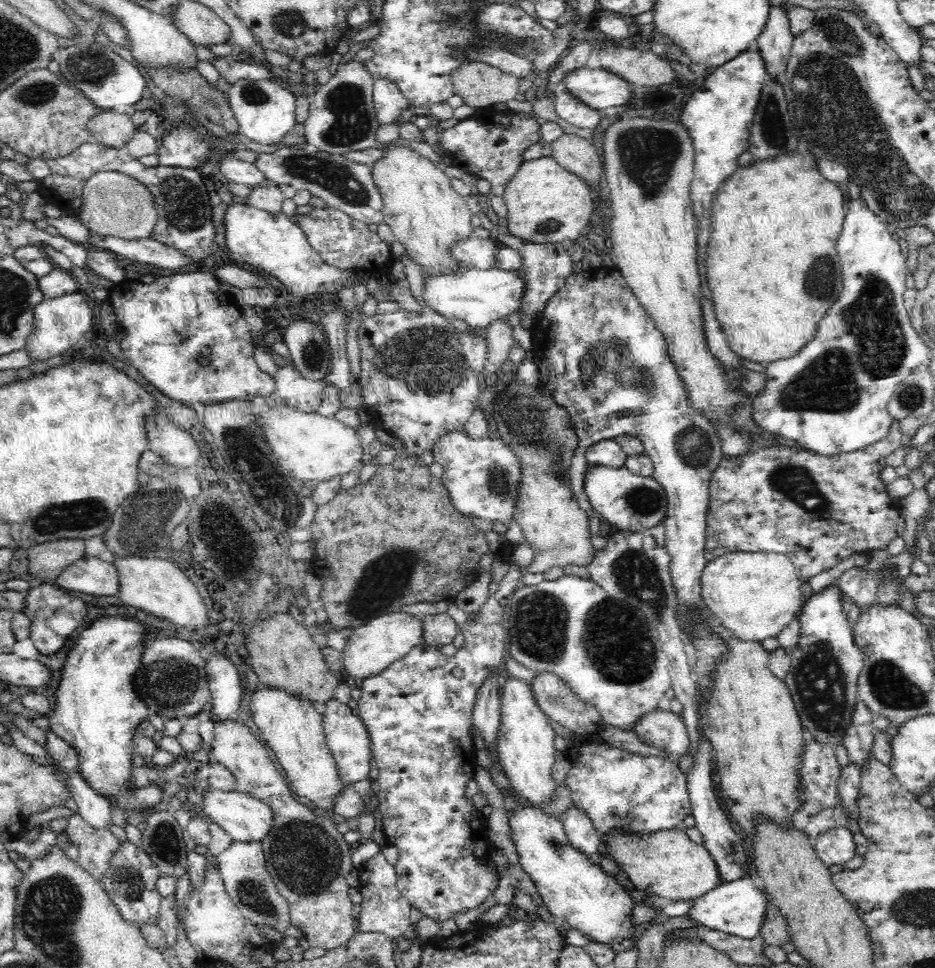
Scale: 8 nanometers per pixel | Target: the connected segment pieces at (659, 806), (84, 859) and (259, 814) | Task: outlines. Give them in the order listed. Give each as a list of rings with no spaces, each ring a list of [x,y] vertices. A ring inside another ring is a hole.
[[[596,740],[566,753],[572,764],[566,778],[566,784],[572,790],[572,802],[588,817],[593,832],[601,840],[614,832],[625,836],[648,836],[676,827],[682,829],[684,818],[692,814],[686,775],[667,758],[616,750],[610,744],[602,744],[600,748]]]
[[[76,813],[67,820],[68,836],[78,846],[78,865],[96,879],[101,879],[109,868],[109,860],[120,843],[110,830],[100,830],[88,824]]]
[[[211,786],[203,794],[202,815],[215,822],[234,841],[238,842],[262,842],[263,838],[271,832],[271,826],[275,822],[274,811],[268,803],[246,793],[226,792]]]

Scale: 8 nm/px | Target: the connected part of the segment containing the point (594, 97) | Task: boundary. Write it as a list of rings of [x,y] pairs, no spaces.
[[[574,68],[566,72],[560,88],[581,104],[599,111],[610,106],[622,107],[634,98],[629,82],[604,68]]]

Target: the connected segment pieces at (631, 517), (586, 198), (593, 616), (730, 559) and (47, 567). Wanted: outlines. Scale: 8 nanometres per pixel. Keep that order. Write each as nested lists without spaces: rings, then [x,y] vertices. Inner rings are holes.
[[[594,465],[586,468],[584,481],[586,495],[596,514],[606,519],[610,525],[616,525],[619,530],[636,533],[644,532],[644,530],[662,524],[666,518],[667,497],[664,488],[653,477],[638,477],[636,473],[630,472],[626,465],[620,468]]]
[[[542,155],[538,159],[524,161],[505,186],[503,199],[512,236],[539,245],[576,241],[595,212],[590,185],[576,173],[560,166],[552,156]]]
[[[563,575],[556,580],[545,580],[536,585],[520,585],[515,591],[507,596],[507,611],[509,613],[509,644],[508,650],[510,656],[514,656],[520,664],[524,664],[526,668],[532,668],[534,672],[550,672],[562,677],[570,689],[580,695],[582,701],[592,703],[598,707],[600,715],[604,718],[604,724],[622,728],[622,730],[630,730],[632,726],[636,726],[644,716],[654,712],[664,701],[664,694],[671,687],[671,676],[669,673],[669,658],[663,651],[659,633],[655,627],[648,621],[643,612],[634,608],[632,604],[618,600],[618,598],[610,596],[599,584],[592,579],[580,578],[580,576]]]
[[[764,552],[729,553],[707,562],[701,574],[701,597],[714,619],[740,641],[776,637],[803,609],[802,580],[785,556]]]
[[[61,539],[33,545],[27,550],[29,573],[48,580],[58,578],[74,562],[85,557],[82,539]]]

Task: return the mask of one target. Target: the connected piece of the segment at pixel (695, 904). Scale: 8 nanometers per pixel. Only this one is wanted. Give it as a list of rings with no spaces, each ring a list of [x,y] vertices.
[[[746,875],[732,882],[720,883],[702,897],[692,901],[688,917],[697,926],[704,925],[709,929],[751,939],[761,934],[761,923],[764,922],[765,906],[768,896],[757,877]]]

